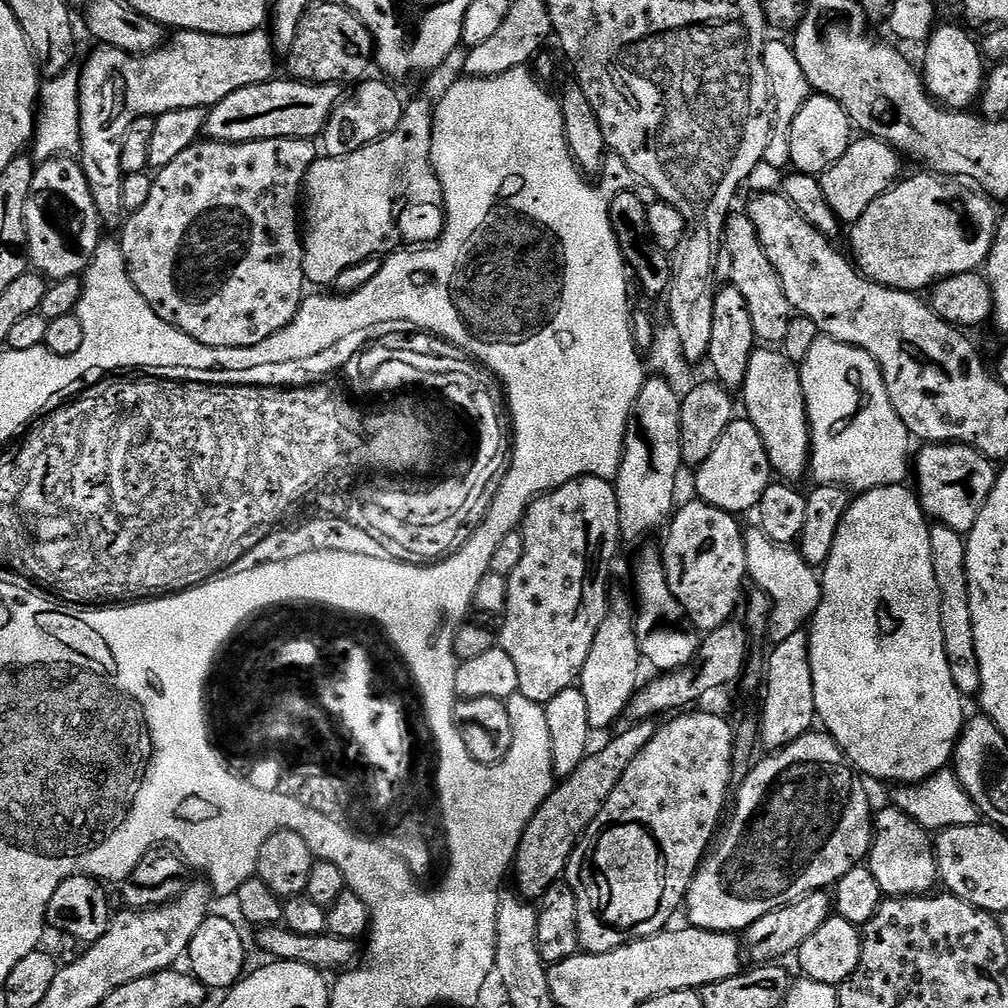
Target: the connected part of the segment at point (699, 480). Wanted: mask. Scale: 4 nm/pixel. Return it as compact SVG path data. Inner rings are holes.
M734 418L730 426L726 426L726 434L718 438L718 446L714 446L710 458L706 458L695 472L695 495L710 506L733 514L759 509L762 494L766 494L774 482L770 458L766 454L766 446L762 446L762 434L754 430L747 418Z

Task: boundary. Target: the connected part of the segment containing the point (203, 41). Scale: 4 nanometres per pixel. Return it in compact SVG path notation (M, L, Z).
M267 31L248 32L245 36L215 36L205 32L181 32L171 37L164 47L149 56L131 56L117 48L97 47L97 52L82 67L80 75L80 151L78 163L84 167L94 202L100 211L100 219L105 225L119 225L125 219L124 171L122 170L122 146L134 118L161 116L170 110L183 108L211 108L222 102L226 94L242 90L242 86L262 84L277 75L276 59L278 53Z

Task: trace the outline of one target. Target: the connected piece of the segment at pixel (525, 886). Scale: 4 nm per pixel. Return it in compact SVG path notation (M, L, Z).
M656 720L637 721L630 729L614 737L604 748L586 756L574 774L565 777L544 800L532 820L520 835L520 846L514 861L514 876L519 895L529 901L539 901L550 885L557 883L567 871L568 860L584 832L621 781L622 774L641 753L658 729Z

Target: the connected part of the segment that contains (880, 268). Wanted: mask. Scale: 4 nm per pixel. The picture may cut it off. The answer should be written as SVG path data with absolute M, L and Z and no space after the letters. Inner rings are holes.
M939 174L924 175L928 176L901 179L889 192L874 198L874 202L866 206L866 214L851 225L854 263L862 275L875 284L920 294L923 288L931 289L939 280L985 267L996 237L997 205L983 192L959 179Z

